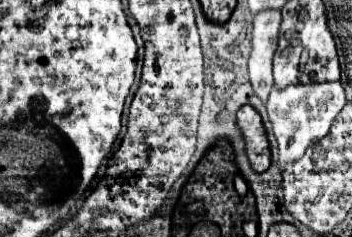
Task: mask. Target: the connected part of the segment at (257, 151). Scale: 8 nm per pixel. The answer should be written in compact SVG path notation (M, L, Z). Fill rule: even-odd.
M241 106L235 114L237 128L245 140L245 154L255 172L265 172L271 162L269 142L265 136L265 128L261 124L261 116L253 106Z

